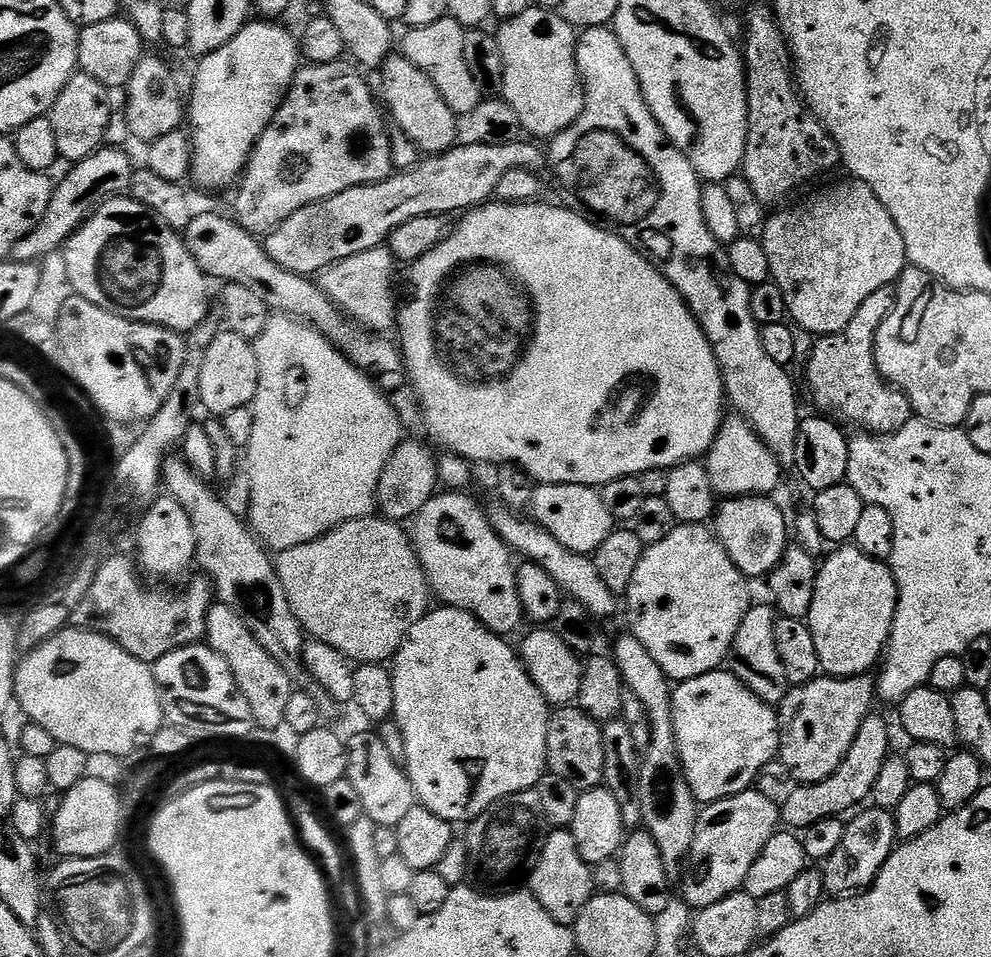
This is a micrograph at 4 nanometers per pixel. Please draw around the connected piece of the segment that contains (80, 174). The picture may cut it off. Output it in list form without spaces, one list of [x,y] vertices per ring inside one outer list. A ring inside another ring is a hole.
[[[102,146],[85,160],[75,161],[64,176],[64,181],[57,183],[52,190],[50,206],[38,222],[38,226],[26,238],[22,238],[12,247],[11,259],[17,264],[35,264],[43,261],[43,256],[51,252],[59,253],[70,237],[84,225],[107,200],[115,200],[131,189],[134,165],[127,156],[127,151],[111,146]]]

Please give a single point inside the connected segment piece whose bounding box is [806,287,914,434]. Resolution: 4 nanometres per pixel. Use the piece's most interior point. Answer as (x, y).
(842, 371)

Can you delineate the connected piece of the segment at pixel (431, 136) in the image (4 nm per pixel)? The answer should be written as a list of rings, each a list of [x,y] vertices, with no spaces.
[[[402,54],[389,56],[382,65],[383,72],[384,77],[381,78],[380,84],[384,87],[382,100],[386,105],[387,115],[399,128],[406,130],[406,134],[410,134],[410,138],[421,153],[439,154],[455,148],[458,143],[456,137],[458,118],[450,110],[450,106],[446,106],[434,82],[430,82],[430,78],[426,78],[426,74],[422,74],[422,70],[418,70]]]

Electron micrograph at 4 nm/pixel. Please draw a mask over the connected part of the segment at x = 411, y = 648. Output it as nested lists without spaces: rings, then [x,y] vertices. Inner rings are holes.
[[[447,606],[433,607],[425,612],[424,617],[406,634],[404,645],[396,651],[394,663],[391,665],[392,681],[394,682],[394,710],[392,716],[397,726],[401,728],[402,738],[405,739],[405,764],[410,782],[416,791],[419,807],[438,814],[438,818],[448,821],[453,826],[467,825],[478,819],[494,802],[506,798],[515,792],[526,792],[535,789],[538,781],[546,774],[548,755],[546,754],[546,734],[548,733],[548,717],[550,705],[548,699],[534,686],[530,674],[524,668],[524,661],[515,647],[508,645],[509,641],[492,632],[482,624],[477,616],[472,616],[461,608]]]

